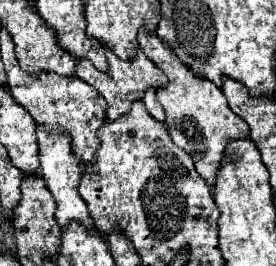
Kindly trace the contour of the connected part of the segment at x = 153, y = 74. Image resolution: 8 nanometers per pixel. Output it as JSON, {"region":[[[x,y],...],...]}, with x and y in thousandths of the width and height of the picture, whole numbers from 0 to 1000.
{"region":[[[370,169],[377,207],[391,222],[391,267],[370,274],[355,267],[319,222],[275,222],[275,282],[319,312],[333,312],[333,327],[348,327],[348,342],[362,342],[362,357],[391,380],[391,417],[384,432],[399,447],[428,447],[435,432],[449,432],[449,417],[471,410],[471,387],[493,372],[514,372],[522,342],[536,327],[580,327],[580,312],[594,312],[594,274],[522,207],[522,192],[507,177],[493,177],[493,207],[478,222],[435,222],[428,207],[413,207],[413,192],[384,169]]]}

